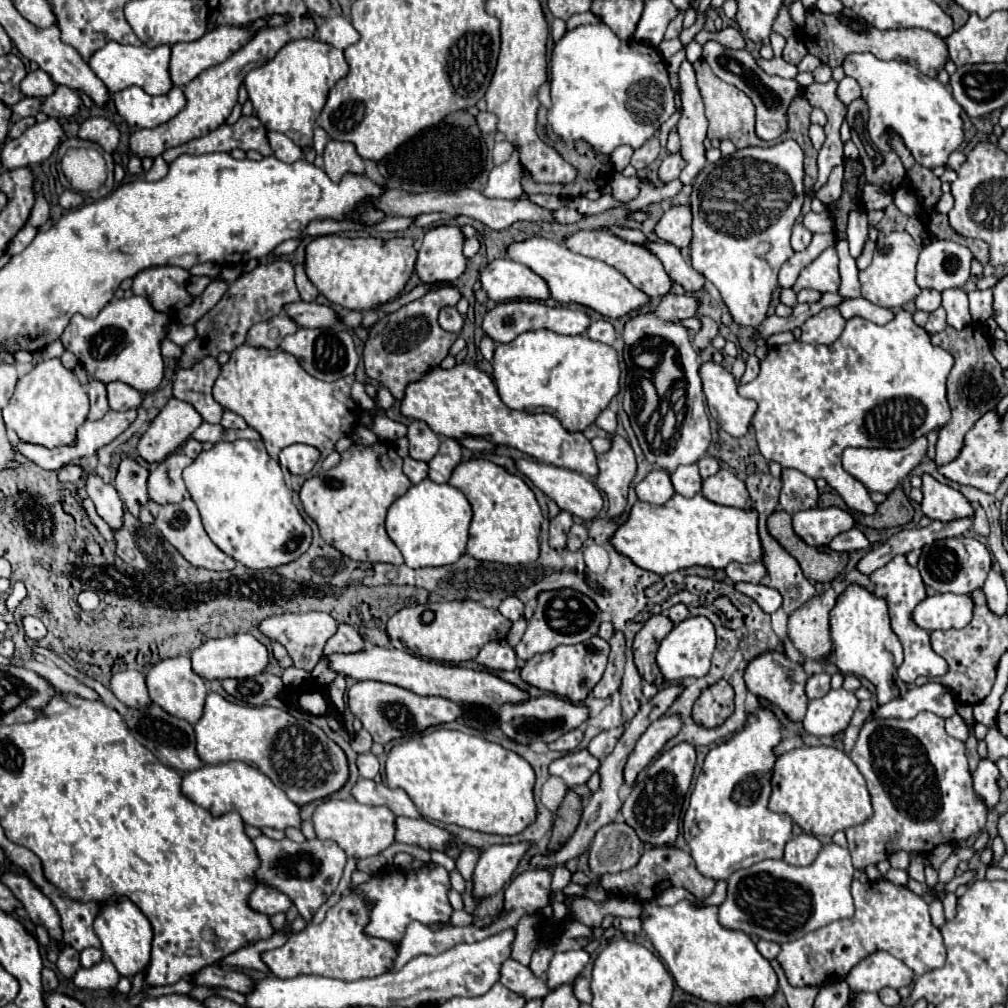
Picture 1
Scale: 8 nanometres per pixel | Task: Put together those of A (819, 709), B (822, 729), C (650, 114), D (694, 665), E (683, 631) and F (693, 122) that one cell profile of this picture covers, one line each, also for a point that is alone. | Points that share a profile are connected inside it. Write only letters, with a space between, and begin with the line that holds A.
A B
C
D E
F

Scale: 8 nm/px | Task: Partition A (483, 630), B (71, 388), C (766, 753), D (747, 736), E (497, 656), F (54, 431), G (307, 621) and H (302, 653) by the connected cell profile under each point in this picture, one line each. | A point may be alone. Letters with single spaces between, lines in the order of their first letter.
A
B F
C D
E
G H

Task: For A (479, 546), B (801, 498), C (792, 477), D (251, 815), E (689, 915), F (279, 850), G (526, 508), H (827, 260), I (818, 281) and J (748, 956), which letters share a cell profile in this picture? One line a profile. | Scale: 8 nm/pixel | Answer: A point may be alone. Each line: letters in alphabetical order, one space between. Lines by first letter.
A G
B C
D
E J
F
H I

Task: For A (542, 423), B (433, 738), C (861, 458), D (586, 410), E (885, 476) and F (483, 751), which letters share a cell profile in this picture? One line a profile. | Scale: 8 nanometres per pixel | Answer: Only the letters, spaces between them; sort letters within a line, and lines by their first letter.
A
B F
C E
D

